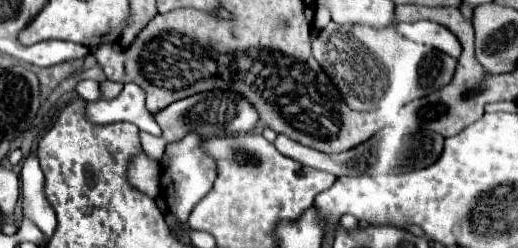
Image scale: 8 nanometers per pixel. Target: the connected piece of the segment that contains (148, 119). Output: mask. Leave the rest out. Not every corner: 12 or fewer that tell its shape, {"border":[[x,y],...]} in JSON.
{"border":[[127,83],[111,101],[87,103],[99,125],[129,121],[161,135],[145,107],[145,91]]}

